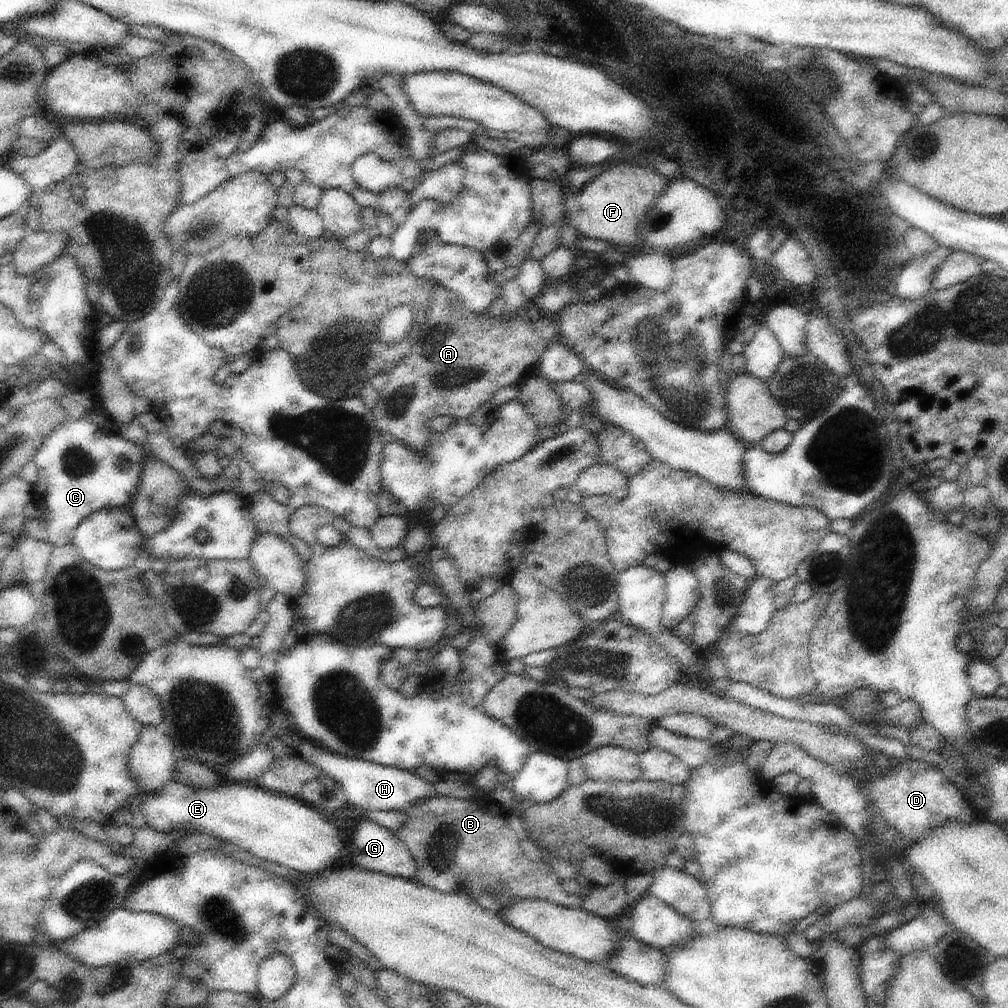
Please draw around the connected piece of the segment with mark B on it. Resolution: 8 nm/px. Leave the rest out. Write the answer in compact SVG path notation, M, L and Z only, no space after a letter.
M436 792L432 800L424 798L418 806L408 806L404 812L408 820L396 832L396 838L414 856L416 880L424 886L470 895L489 911L495 910L494 902L500 892L515 899L540 898L568 908L581 908L584 898L568 894L550 865L524 855L521 840L508 826L509 813L497 801L462 799Z

